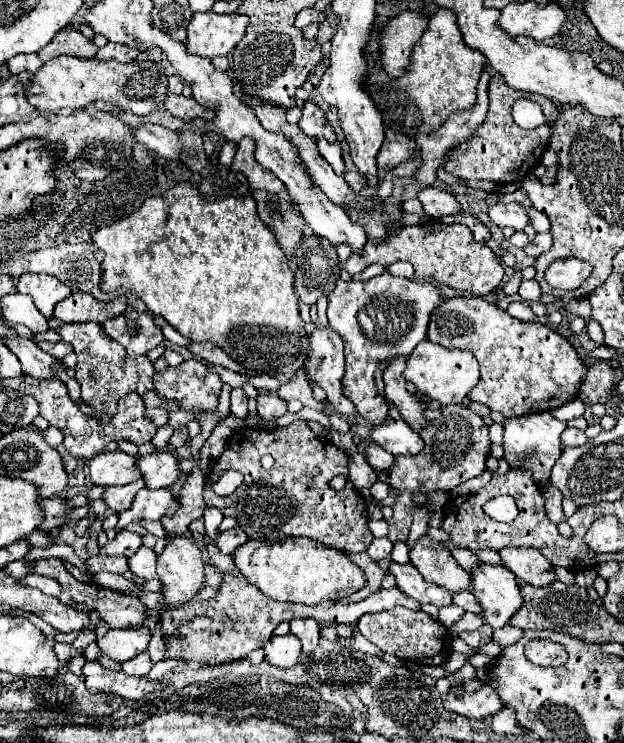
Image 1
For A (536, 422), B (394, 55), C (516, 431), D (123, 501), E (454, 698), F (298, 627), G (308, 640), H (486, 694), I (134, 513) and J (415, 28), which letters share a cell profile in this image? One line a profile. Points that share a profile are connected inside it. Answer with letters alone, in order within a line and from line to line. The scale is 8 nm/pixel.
A C
B J
D
E H
F G
I

